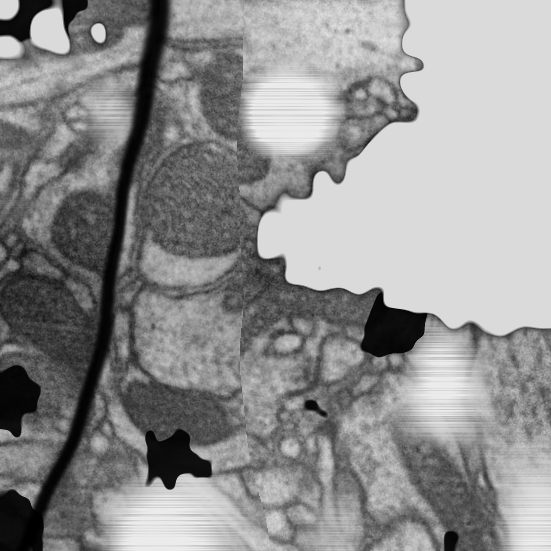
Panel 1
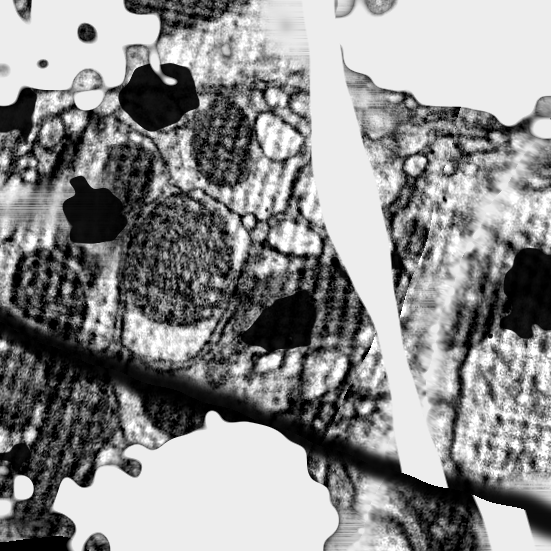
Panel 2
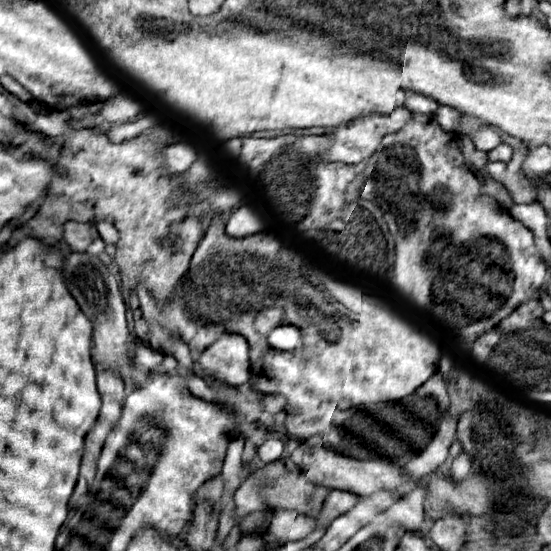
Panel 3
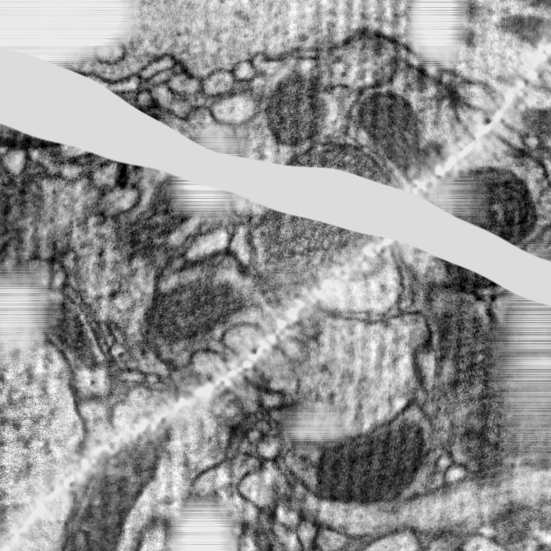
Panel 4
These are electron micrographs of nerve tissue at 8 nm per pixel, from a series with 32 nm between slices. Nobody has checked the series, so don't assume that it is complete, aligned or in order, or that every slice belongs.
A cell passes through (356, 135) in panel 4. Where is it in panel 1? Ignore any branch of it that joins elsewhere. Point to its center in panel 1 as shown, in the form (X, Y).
(105, 219)

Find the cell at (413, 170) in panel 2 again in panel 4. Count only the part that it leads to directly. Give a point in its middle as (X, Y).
(113, 203)

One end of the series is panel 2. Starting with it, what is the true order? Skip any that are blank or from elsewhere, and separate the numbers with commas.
2, 1, 3, 4

